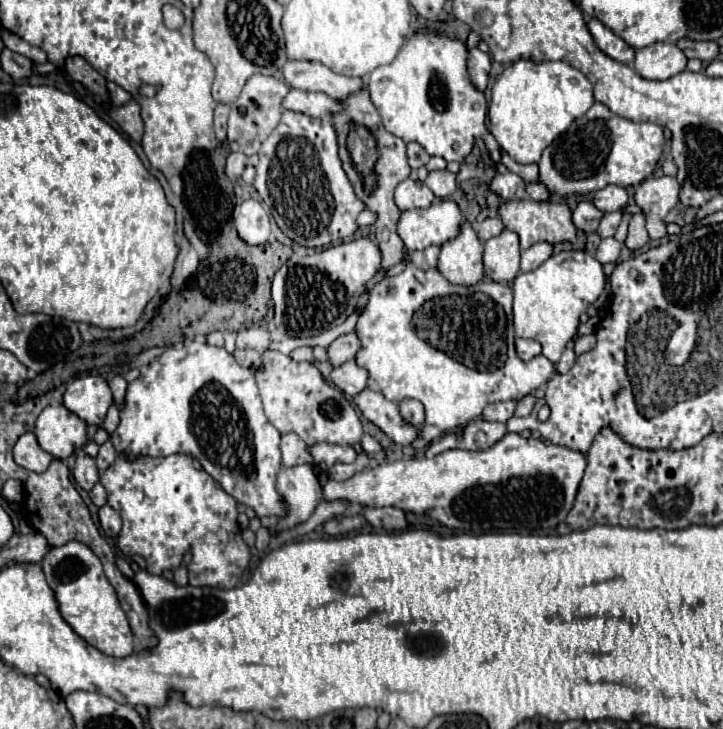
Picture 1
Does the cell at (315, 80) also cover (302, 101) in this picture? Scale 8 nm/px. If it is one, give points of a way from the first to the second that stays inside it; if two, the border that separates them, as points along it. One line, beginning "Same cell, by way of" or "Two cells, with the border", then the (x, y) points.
Two cells, with the border (292, 89), (296, 88), (299, 90), (309, 92), (324, 92), (325, 94), (327, 94), (327, 96), (337, 99), (338, 101), (341, 101)

